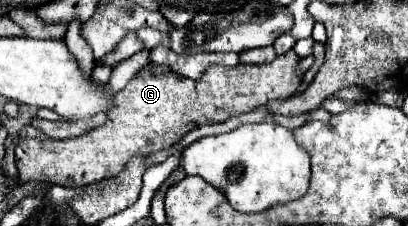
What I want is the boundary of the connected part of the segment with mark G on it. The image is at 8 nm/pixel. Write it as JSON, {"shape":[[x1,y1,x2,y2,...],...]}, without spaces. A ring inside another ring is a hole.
{"shape":[[288,50,282,56,276,56,274,62,270,64,238,64,234,68,226,66,212,66,208,68,198,80,184,78,180,74,174,74,172,70,158,66,158,64,146,64,114,98,114,106,108,112,108,122,104,126,98,126,78,138,66,138,66,140,36,140,36,138,24,138,16,146,16,166,18,166,18,182,30,182,30,180,46,180,50,184,60,184,68,188,78,188,86,186,92,182,98,182,102,178,112,178,118,176,124,166,130,162,134,156,146,156,156,150,168,148,176,144,186,132,204,126,204,124,218,124,226,122,232,116,252,112,260,106,264,106,268,100,274,98,288,98,294,96,300,82,302,74,298,72,298,62,300,56,296,56,294,50]]}

